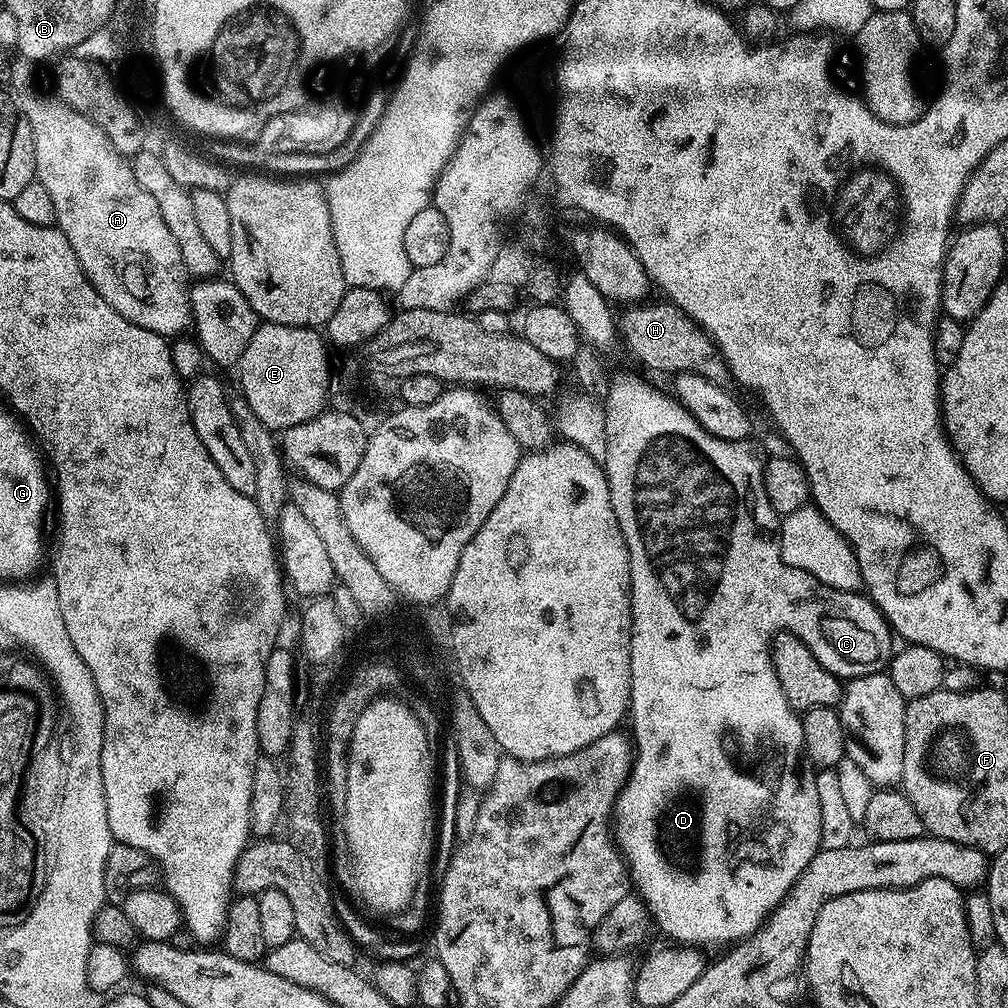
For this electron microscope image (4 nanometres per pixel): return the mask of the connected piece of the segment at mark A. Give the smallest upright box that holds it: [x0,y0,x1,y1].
[18,92,192,338]

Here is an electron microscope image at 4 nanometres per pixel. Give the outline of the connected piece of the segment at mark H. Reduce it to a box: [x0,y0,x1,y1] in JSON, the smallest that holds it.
[618,302,730,384]

